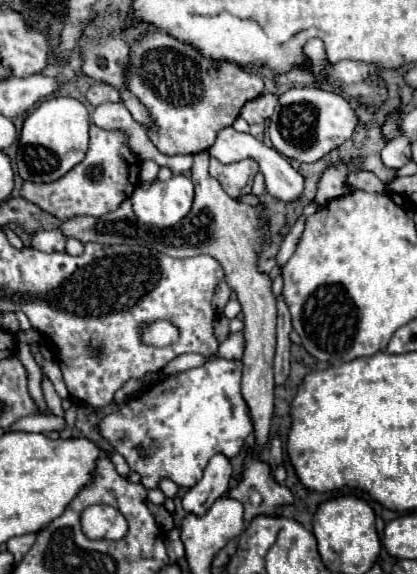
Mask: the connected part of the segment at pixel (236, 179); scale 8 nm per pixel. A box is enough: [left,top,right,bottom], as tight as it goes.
[210,156,258,200]

